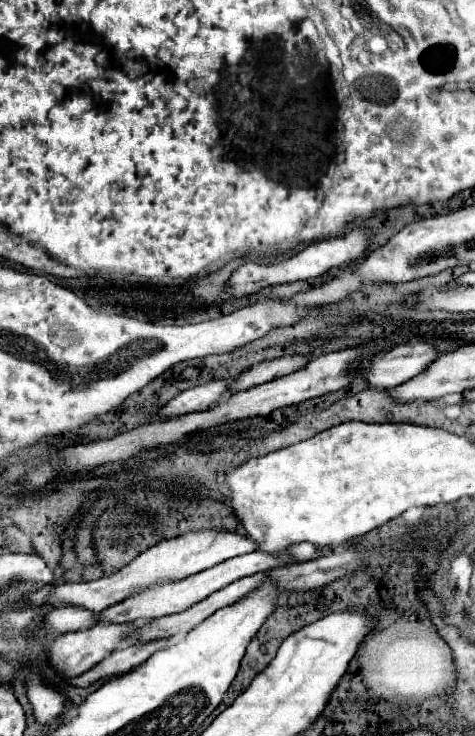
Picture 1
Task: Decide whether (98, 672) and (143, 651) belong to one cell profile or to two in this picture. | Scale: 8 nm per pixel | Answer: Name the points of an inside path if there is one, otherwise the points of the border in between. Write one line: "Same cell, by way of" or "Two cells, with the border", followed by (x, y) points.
Same cell, by way of (132, 659)

